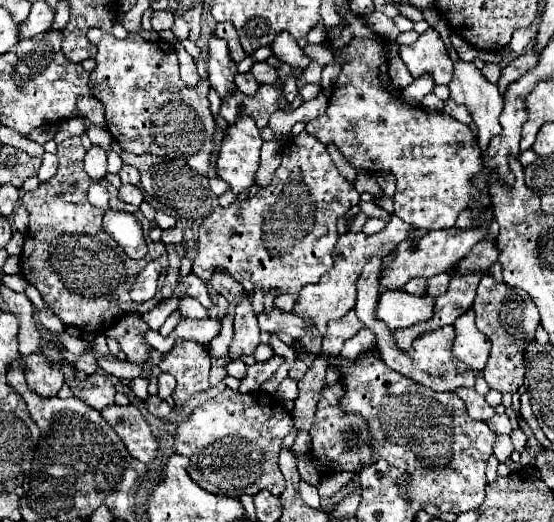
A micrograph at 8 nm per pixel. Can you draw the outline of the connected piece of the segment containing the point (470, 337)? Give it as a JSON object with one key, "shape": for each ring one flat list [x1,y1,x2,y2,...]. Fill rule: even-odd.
{"shape":[[473,310,465,312,461,318,457,318,453,326,455,326,453,356,459,358,469,368,481,372,489,360,491,342,483,332,477,330,475,312]]}

